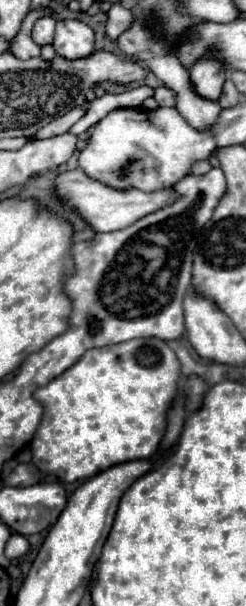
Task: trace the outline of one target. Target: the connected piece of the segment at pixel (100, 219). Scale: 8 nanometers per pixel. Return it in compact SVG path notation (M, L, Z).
M79 168L73 172L65 172L55 180L55 196L69 202L97 232L123 230L125 226L131 226L133 222L141 220L145 214L153 214L153 210L161 210L161 206L169 206L169 202L177 200L177 192L173 188L155 190L155 192L143 192L137 188L113 190L111 186L105 186L103 182L89 178Z

